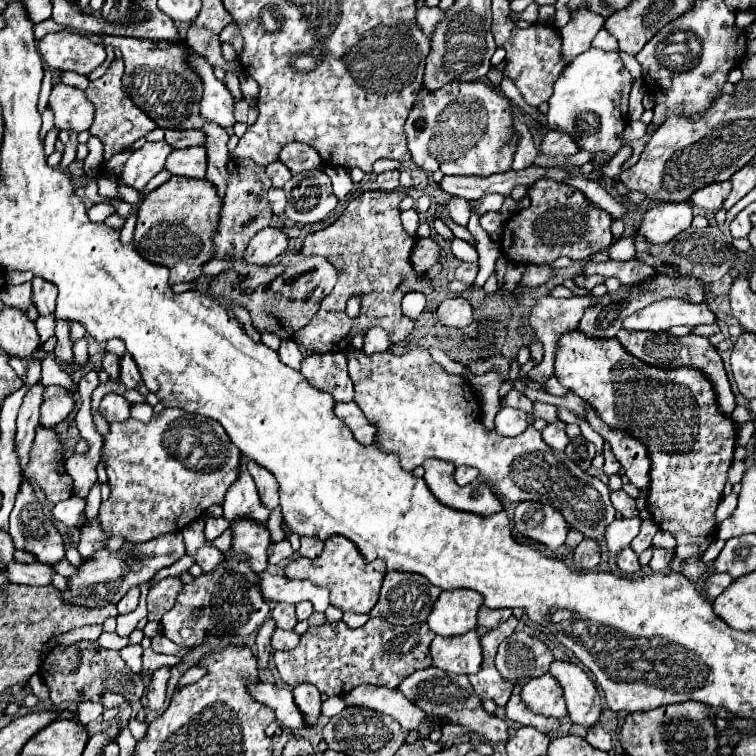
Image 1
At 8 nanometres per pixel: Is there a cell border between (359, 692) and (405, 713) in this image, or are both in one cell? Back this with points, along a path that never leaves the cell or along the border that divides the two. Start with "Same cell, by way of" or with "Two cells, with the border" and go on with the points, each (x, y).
Same cell, by way of (380, 704)

